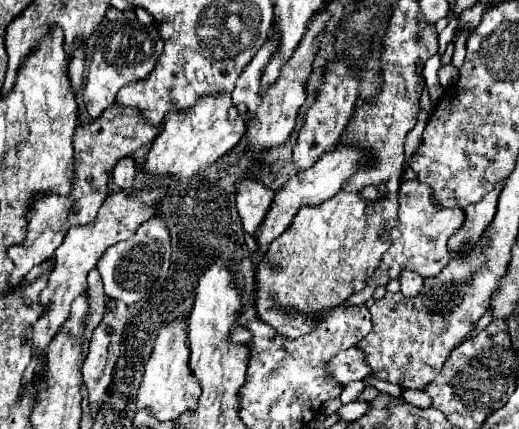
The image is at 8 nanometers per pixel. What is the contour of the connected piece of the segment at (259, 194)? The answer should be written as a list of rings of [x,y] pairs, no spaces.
[[[242,180],[236,184],[238,190],[238,212],[248,234],[256,234],[256,228],[262,226],[266,212],[270,212],[270,204],[274,200],[274,192],[260,182]]]

